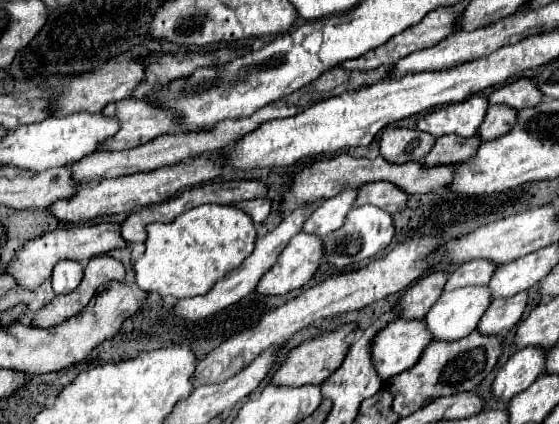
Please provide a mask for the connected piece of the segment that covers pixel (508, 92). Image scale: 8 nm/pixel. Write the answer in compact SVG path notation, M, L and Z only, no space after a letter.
M517 79L509 85L503 85L499 89L495 89L487 101L489 105L501 103L507 105L511 109L527 109L527 107L535 107L535 103L539 103L543 99L543 95L539 93L539 89L535 87L535 83L531 79Z

